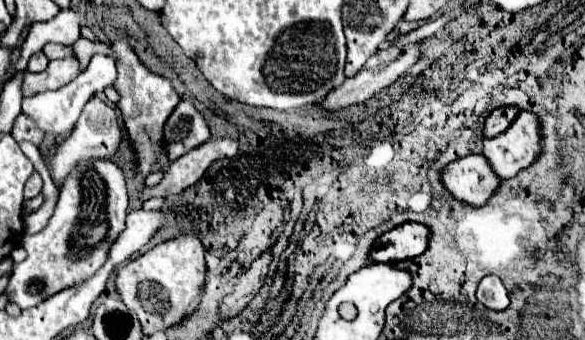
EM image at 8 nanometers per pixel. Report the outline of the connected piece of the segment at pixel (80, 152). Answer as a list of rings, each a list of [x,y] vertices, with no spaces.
[[[94,96],[82,110],[72,134],[56,146],[54,154],[50,156],[50,176],[54,180],[56,186],[62,186],[64,180],[70,176],[70,172],[74,172],[78,168],[80,162],[84,160],[102,160],[102,158],[110,158],[118,144],[120,144],[120,126],[118,126],[118,118],[116,118],[116,112],[112,106],[108,106],[102,98]]]

